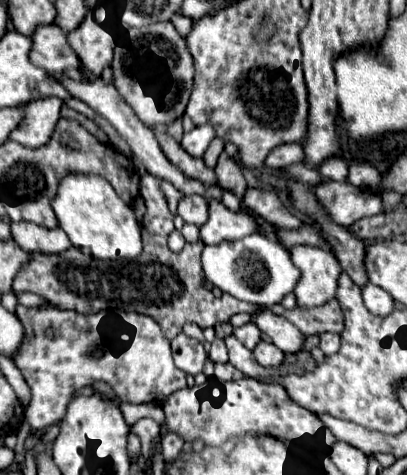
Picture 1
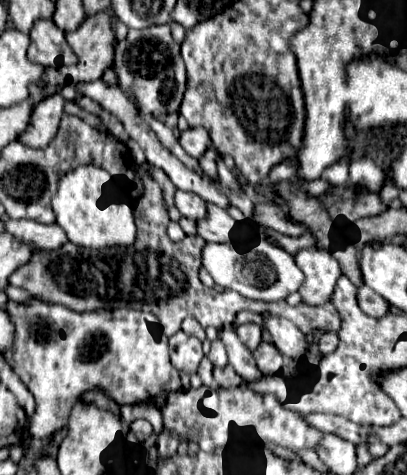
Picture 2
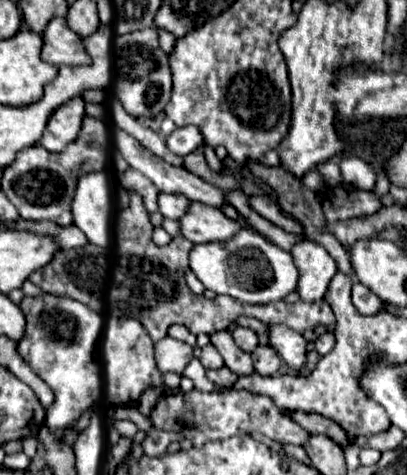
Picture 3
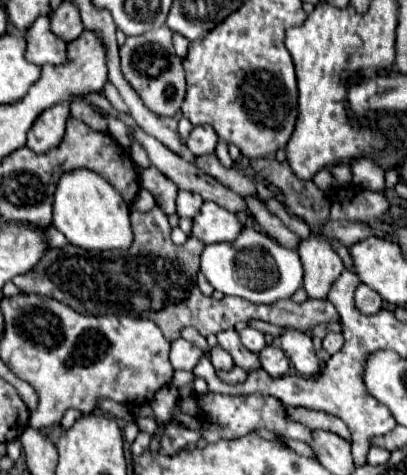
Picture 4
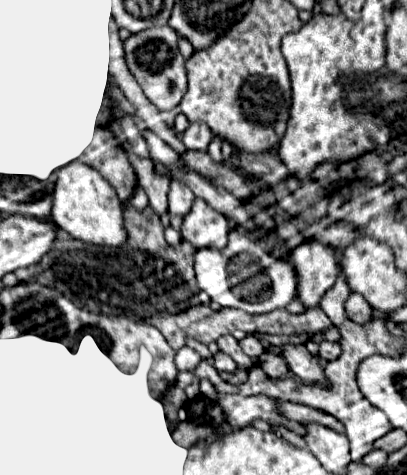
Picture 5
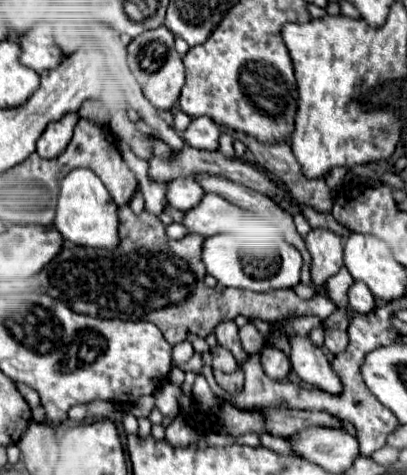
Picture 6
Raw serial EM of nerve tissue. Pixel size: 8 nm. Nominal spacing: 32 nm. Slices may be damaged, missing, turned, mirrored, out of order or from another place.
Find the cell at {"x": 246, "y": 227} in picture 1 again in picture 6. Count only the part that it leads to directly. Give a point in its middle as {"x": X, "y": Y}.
{"x": 215, "y": 217}

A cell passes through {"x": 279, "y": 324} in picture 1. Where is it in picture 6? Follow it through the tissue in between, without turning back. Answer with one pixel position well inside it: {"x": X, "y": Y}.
{"x": 309, "y": 363}

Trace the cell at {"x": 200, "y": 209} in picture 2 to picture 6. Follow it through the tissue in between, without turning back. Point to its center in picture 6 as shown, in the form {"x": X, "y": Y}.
{"x": 185, "y": 194}

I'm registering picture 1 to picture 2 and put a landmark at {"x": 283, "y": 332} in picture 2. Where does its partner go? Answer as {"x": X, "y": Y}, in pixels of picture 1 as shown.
{"x": 282, "y": 333}

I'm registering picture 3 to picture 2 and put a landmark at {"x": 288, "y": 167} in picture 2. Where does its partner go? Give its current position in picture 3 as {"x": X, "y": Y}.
{"x": 280, "y": 154}

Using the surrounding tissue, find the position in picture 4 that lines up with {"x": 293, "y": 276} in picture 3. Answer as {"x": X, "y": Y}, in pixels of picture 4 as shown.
{"x": 299, "y": 276}

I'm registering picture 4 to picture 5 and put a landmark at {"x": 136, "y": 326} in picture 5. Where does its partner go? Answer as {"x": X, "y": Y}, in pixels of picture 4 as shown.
{"x": 135, "y": 324}

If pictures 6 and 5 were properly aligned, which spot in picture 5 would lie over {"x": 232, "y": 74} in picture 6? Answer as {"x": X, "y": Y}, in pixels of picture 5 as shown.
{"x": 235, "y": 86}

